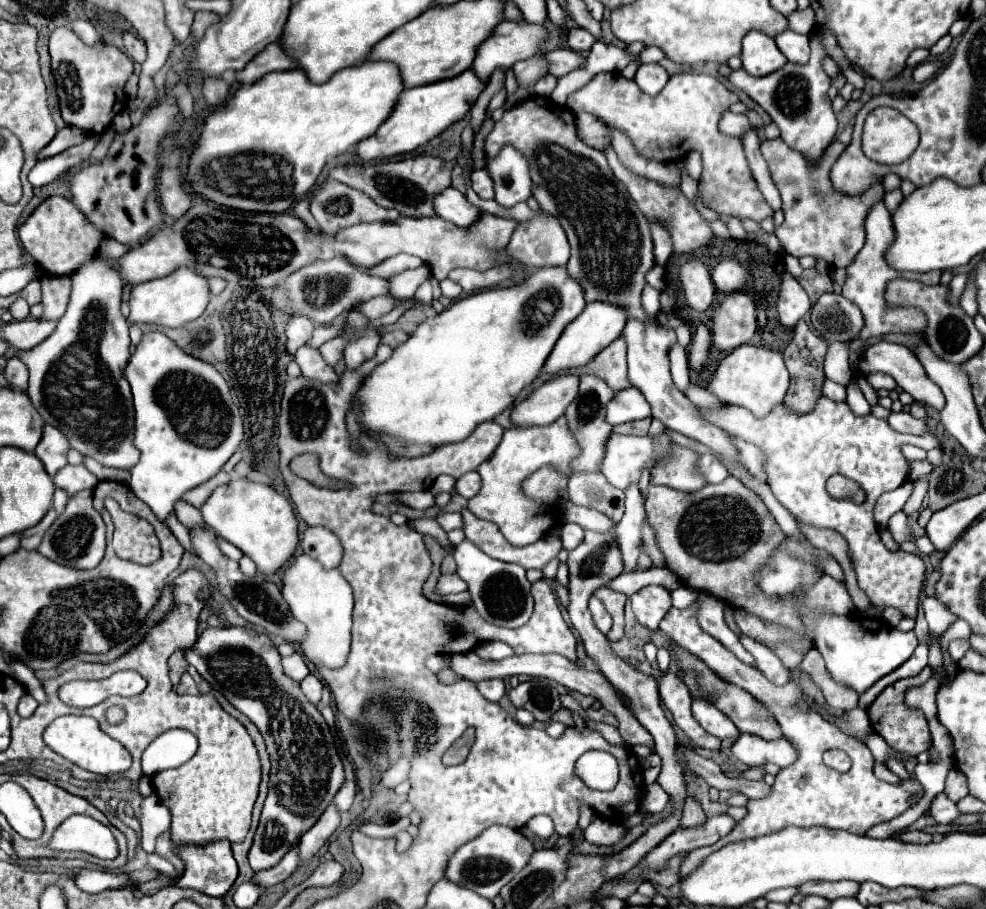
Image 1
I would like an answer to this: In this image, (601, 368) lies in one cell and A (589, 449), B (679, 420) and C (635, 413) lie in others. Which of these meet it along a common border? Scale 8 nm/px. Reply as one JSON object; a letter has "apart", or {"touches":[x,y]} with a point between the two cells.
{"A":{"touches":[602,378]},"B":{"touches":[626,361]},"C":{"touches":[623,389]}}

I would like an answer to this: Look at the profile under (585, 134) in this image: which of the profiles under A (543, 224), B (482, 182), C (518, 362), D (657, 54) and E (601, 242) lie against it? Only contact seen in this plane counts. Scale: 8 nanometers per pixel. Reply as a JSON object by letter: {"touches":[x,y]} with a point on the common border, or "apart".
{"A":"apart","B":"apart","C":"apart","D":"apart","E":{"touches":[581,139]}}

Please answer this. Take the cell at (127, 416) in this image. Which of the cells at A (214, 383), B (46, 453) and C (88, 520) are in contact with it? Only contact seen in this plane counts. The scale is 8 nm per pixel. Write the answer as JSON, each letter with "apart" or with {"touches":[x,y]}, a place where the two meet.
{"A":{"touches":[133,410]},"B":{"touches":[59,431]},"C":"apart"}

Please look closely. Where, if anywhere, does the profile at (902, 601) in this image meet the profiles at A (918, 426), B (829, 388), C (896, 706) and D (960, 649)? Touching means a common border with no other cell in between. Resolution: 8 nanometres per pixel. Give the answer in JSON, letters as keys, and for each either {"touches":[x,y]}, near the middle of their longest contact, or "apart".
{"A":{"touches":[903,432]},"B":{"touches":[832,399]},"C":"apart","D":"apart"}

